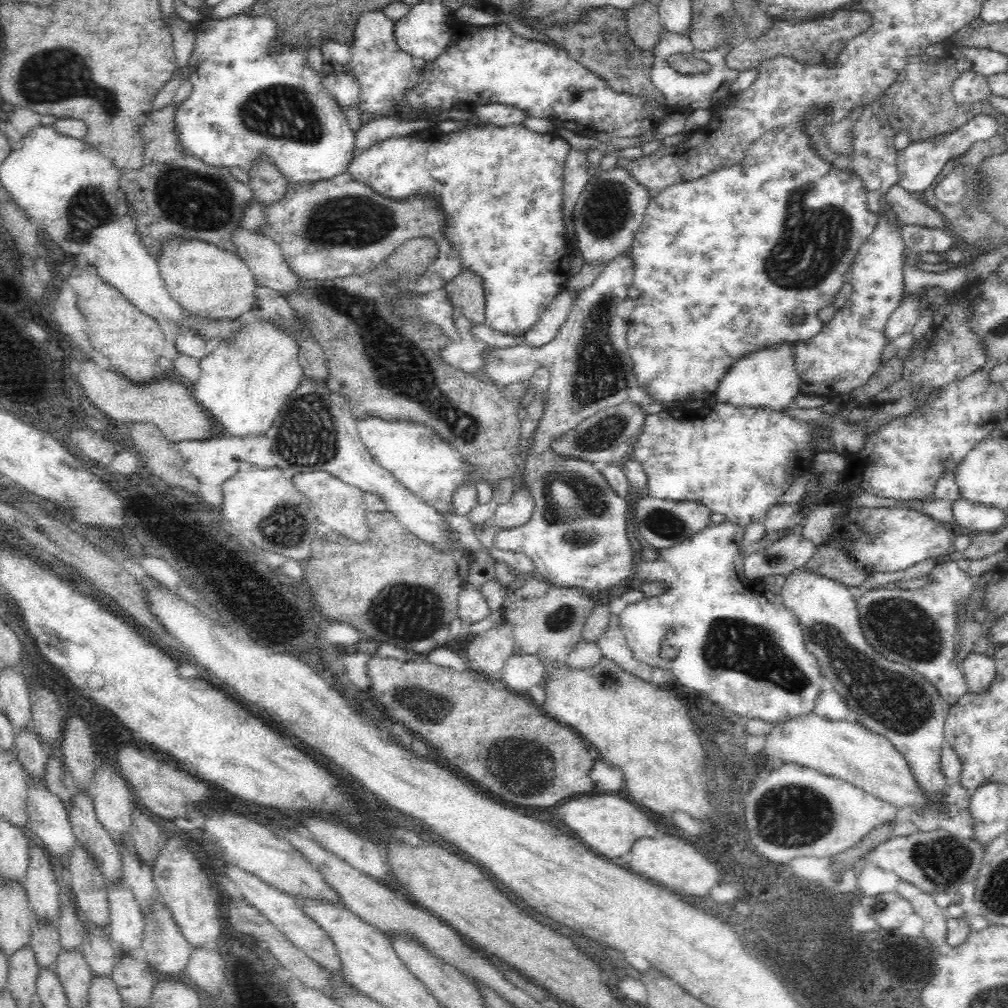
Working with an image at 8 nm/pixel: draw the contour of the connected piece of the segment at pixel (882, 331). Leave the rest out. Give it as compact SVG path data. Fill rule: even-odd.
M880 216L880 224L868 236L868 240L860 246L854 264L850 268L852 274L852 296L836 310L834 318L826 322L822 332L812 340L790 346L792 366L798 372L802 382L800 392L804 396L818 398L836 398L840 394L848 394L854 388L862 388L868 380L874 378L884 364L884 348L890 344L886 326L890 316L902 304L906 296L904 282L904 242L900 236L898 220Z

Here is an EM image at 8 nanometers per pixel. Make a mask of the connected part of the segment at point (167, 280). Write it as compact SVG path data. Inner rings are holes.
M172 240L158 266L172 302L198 322L230 322L256 306L260 286L236 252L232 254L200 240Z

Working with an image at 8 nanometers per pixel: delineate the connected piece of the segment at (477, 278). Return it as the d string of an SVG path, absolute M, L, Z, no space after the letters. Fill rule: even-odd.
M466 270L446 288L452 294L454 304L464 310L464 316L468 316L474 324L486 324L486 288L480 274Z

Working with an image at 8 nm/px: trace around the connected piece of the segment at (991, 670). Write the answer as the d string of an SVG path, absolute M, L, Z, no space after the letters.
M970 654L960 666L960 670L968 690L966 694L970 696L986 696L986 692L996 684L998 678L996 658L984 654Z

